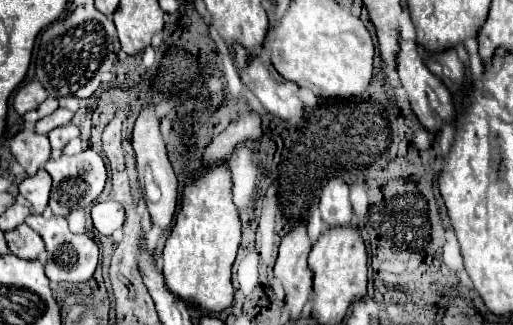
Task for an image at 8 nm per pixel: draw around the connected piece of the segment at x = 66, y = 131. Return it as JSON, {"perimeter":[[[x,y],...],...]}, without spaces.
{"perimeter":[[[66,124],[66,126],[62,126],[62,128],[54,128],[54,130],[48,134],[50,144],[52,144],[52,158],[58,158],[58,156],[62,154],[64,146],[66,146],[72,138],[76,138],[78,134],[80,134],[80,132],[78,132],[78,128],[76,128],[74,124]]]}

